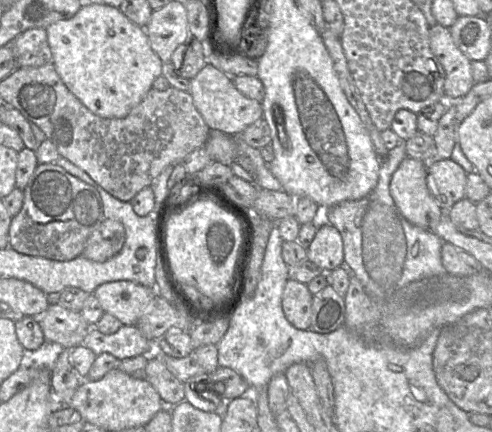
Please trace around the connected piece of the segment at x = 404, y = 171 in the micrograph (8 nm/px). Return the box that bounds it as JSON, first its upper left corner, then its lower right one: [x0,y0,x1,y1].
[389,157,444,231]

